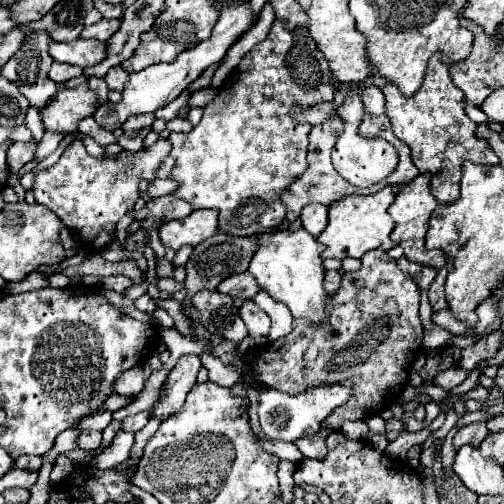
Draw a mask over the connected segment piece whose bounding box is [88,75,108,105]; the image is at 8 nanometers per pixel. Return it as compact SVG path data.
M88 77L88 83L90 83L90 89L98 93L98 105L106 103L106 95L108 95L108 87L106 87L106 81L102 77Z

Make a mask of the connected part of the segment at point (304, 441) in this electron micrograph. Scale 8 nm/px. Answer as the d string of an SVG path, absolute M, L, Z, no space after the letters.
M324 427L320 433L314 433L312 437L302 437L302 439L296 439L294 445L302 451L304 457L308 459L324 459L326 457L326 437L330 435L332 429Z

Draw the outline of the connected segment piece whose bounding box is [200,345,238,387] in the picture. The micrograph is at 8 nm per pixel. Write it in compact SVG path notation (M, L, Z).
M206 345L206 349L202 351L200 361L208 369L208 381L224 387L232 387L238 381L236 369L232 365L224 365L218 357L214 357L210 345Z

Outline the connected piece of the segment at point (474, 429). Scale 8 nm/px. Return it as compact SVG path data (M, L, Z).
M484 421L472 423L462 427L456 435L454 435L454 449L460 449L462 445L471 445L472 447L480 447L480 443L486 439L488 429Z

